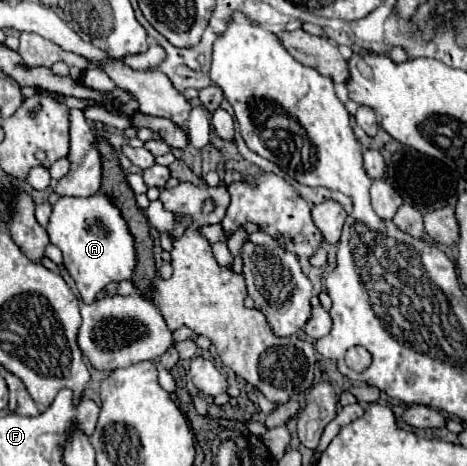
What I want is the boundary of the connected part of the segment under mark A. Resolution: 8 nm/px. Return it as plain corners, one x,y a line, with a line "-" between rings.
102,193
92,195
90,199
60,197
52,209
46,231
50,235
50,243
64,241
64,243
56,243
56,247
64,247
60,249
64,253
64,265
74,277
84,303
88,305
94,303
96,295
108,283
120,283
122,279
132,277
132,269
136,265
134,239
126,227
124,217
120,215
118,207
114,207
110,197

